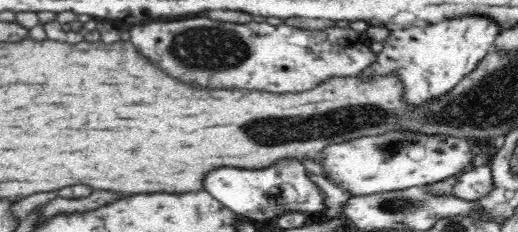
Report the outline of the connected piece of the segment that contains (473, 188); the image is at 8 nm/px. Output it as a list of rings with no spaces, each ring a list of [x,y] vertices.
[[[482,165],[465,171],[454,186],[457,197],[476,201],[494,189],[494,178],[490,165]]]

